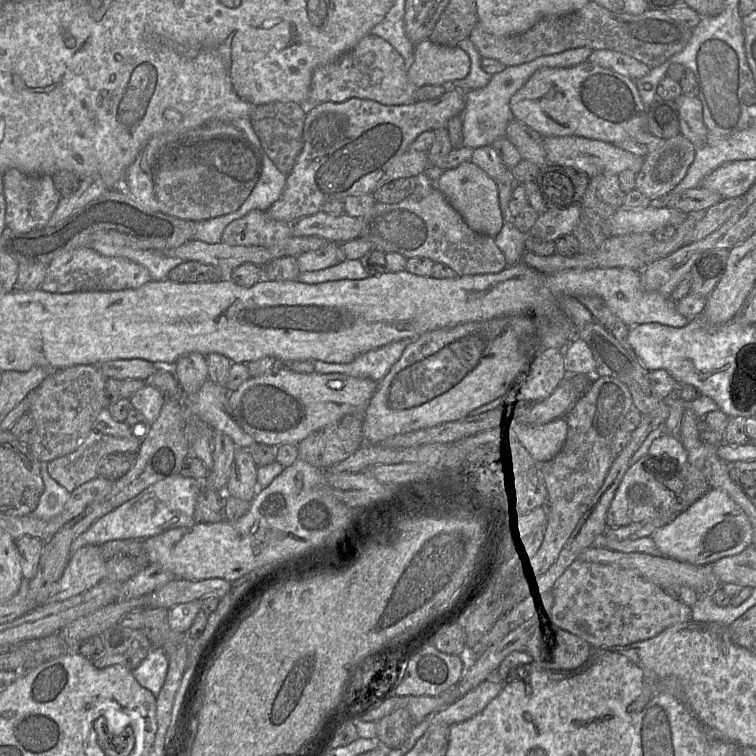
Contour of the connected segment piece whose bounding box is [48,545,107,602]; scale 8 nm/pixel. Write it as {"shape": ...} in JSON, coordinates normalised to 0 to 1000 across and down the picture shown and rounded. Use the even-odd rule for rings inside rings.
{"shape":[[[131,721],[108,724],[91,738],[74,782],[63,796],[78,796],[107,786],[140,765],[140,742]]]}

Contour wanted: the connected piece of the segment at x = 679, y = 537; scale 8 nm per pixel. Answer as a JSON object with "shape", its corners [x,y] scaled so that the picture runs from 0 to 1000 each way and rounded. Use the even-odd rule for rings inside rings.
{"shape":[[[951,646],[933,655],[901,677],[885,693],[861,709],[874,735],[921,749],[939,747],[954,738],[980,731],[995,721],[995,694],[985,677]]]}

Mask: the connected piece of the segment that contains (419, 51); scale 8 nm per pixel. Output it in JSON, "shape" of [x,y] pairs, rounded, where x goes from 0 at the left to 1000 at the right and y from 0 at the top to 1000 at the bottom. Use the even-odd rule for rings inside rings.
{"shape":[[[567,50],[549,61],[548,82],[538,98],[552,115],[595,114],[601,107],[615,103],[620,94],[622,77],[607,61],[581,60]]]}

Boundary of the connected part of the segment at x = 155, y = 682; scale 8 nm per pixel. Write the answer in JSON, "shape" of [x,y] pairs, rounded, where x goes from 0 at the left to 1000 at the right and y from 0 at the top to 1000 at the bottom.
{"shape":[[[202,856],[187,878],[175,886],[181,902],[205,922],[213,914],[222,888],[222,870],[213,857]]]}

